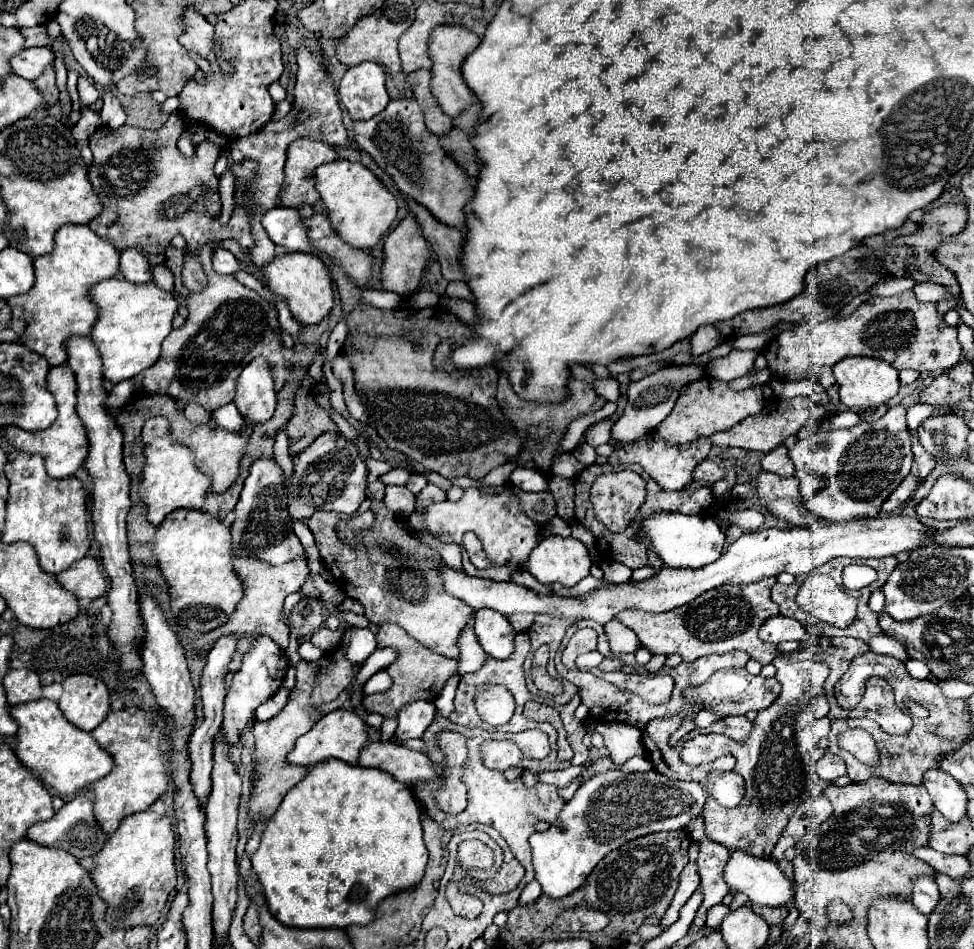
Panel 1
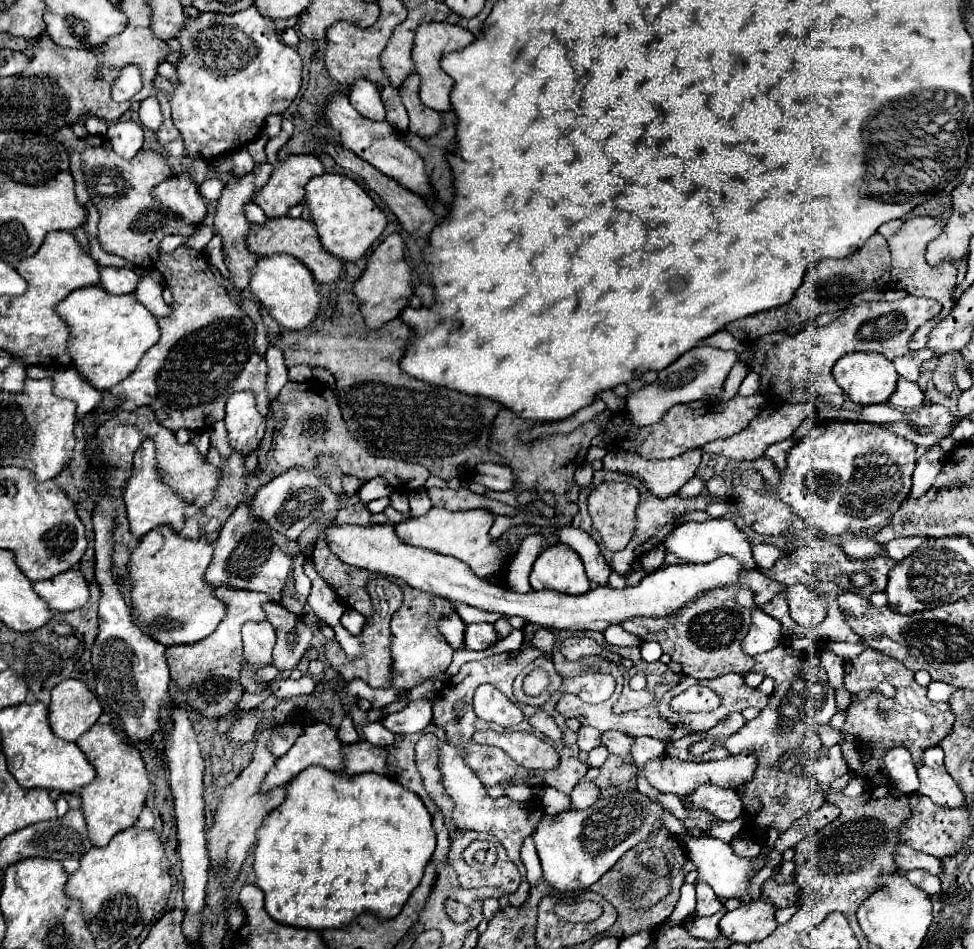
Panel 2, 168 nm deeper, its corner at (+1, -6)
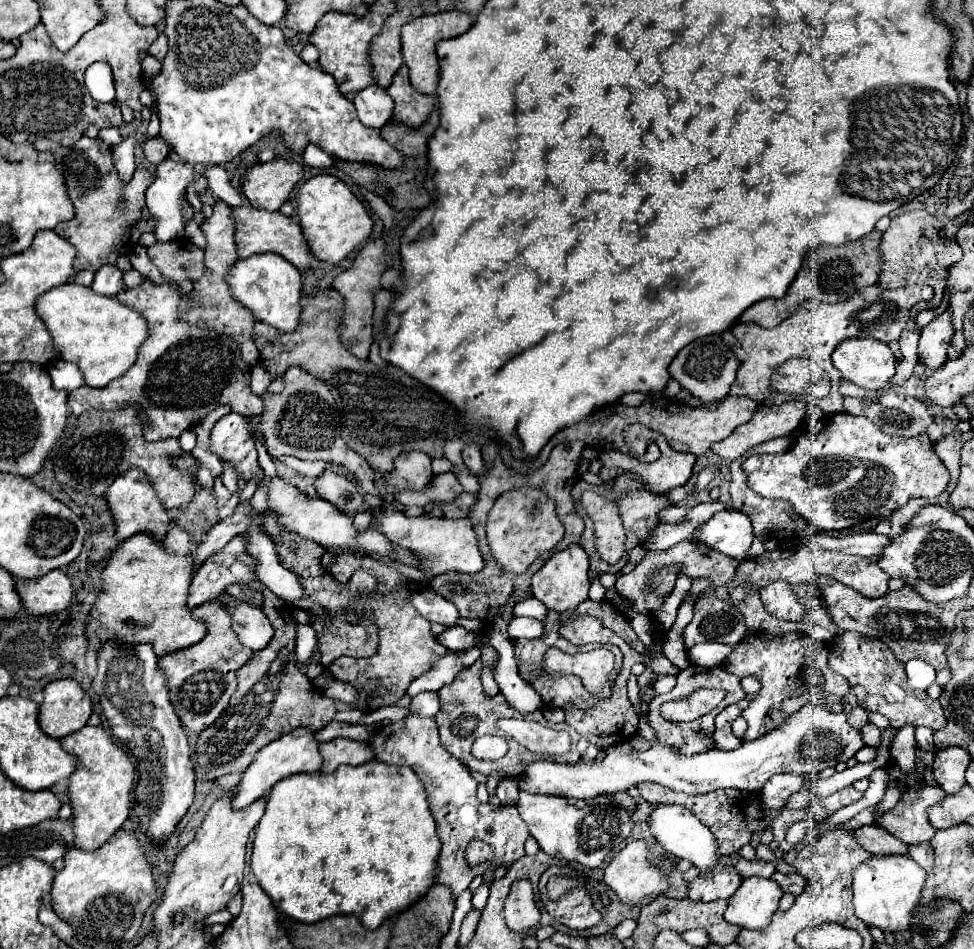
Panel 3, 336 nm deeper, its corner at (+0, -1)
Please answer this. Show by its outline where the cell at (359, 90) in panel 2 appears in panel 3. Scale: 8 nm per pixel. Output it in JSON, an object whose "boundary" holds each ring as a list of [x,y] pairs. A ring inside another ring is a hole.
{"boundary":[[[368,86],[354,96],[354,106],[362,124],[370,128],[382,128],[394,112],[394,102],[380,86]]]}

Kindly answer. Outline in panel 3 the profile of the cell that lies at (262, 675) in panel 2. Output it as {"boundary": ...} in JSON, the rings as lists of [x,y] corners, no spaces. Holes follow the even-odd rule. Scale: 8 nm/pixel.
{"boundary":[[[218,598],[200,604],[192,610],[192,614],[208,624],[206,636],[194,646],[160,656],[158,666],[168,678],[170,702],[180,716],[180,722],[192,732],[202,732],[204,728],[212,726],[212,722],[216,722],[224,708],[228,708],[230,698],[236,692],[236,672],[250,660],[253,651],[240,646],[236,632],[232,630],[232,614]]]}

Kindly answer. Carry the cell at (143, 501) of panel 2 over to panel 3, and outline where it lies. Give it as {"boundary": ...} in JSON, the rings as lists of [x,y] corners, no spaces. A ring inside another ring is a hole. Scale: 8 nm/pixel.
{"boundary":[[[130,468],[124,474],[120,474],[114,480],[114,484],[106,490],[106,500],[110,504],[110,510],[112,510],[112,516],[116,522],[118,540],[126,540],[138,532],[148,532],[148,534],[156,536],[158,540],[166,538],[170,524],[172,524],[172,518],[168,516],[168,510],[162,506],[154,486],[148,482],[144,472]]]}

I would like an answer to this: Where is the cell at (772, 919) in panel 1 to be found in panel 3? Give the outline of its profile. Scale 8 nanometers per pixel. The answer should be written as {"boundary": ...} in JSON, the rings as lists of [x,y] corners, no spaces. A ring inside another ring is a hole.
{"boundary":[[[774,872],[774,874],[772,874],[772,880],[780,884],[782,892],[792,894],[792,896],[802,894],[802,890],[806,888],[806,880],[804,880],[800,874],[782,874],[782,872]]]}

